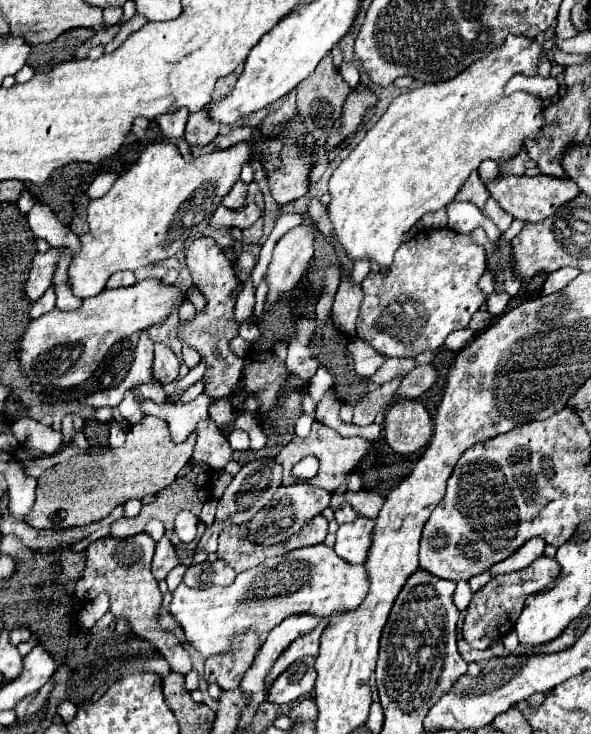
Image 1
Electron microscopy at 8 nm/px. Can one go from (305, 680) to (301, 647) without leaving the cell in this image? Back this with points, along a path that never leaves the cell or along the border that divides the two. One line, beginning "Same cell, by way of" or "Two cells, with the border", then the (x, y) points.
Two cells, with the border (267, 688), (283, 670), (286, 670), (296, 661), (307, 656), (316, 657)

